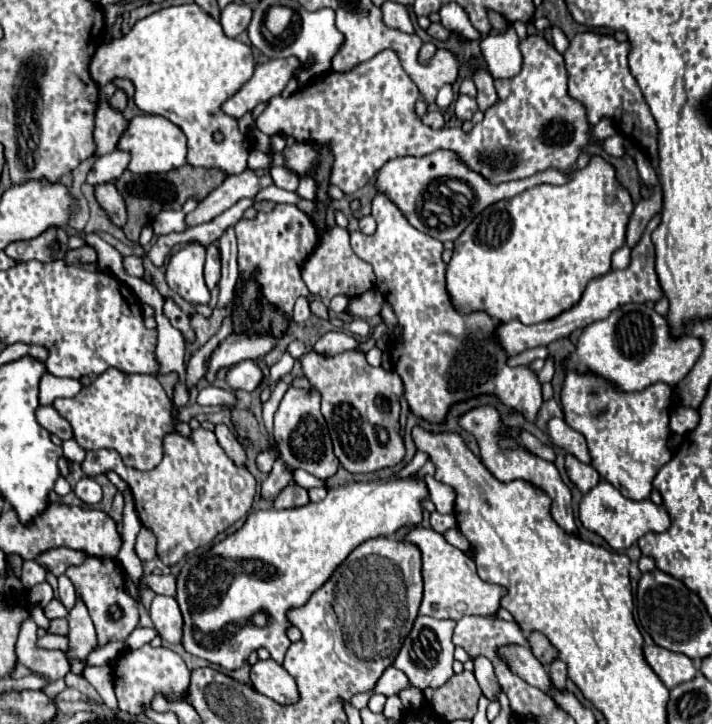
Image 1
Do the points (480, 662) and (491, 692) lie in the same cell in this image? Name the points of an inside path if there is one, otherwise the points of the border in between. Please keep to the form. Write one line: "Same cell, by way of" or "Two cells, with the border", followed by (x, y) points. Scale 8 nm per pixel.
Same cell, by way of (482, 677)

